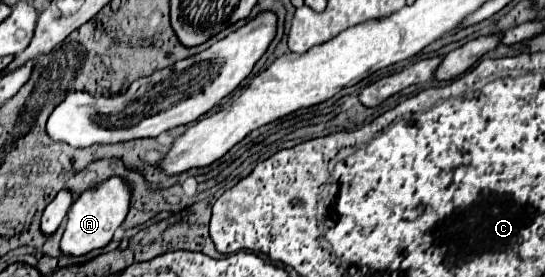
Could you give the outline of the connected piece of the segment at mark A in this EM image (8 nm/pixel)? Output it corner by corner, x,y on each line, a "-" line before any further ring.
111,177
105,183
101,183
97,189
85,191
71,205
71,213
67,215
65,233
61,237
61,253
69,257
79,257
79,255
87,255
93,249
103,249
111,241
117,227
123,223
129,209
129,199
131,199
129,185
119,177

